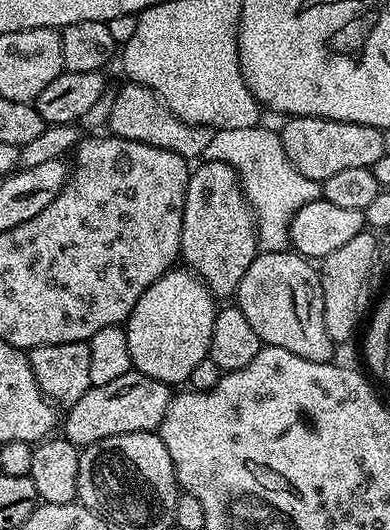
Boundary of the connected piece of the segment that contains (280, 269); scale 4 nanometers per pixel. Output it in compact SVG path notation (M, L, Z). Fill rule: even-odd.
M289 249L258 254L257 258L251 261L247 273L243 273L243 281L239 281L235 292L235 306L241 310L243 317L247 317L247 322L251 324L251 329L255 329L262 344L287 349L290 353L299 353L299 357L307 357L307 361L328 363L334 358L335 344L323 321L321 277L318 268L304 255Z

